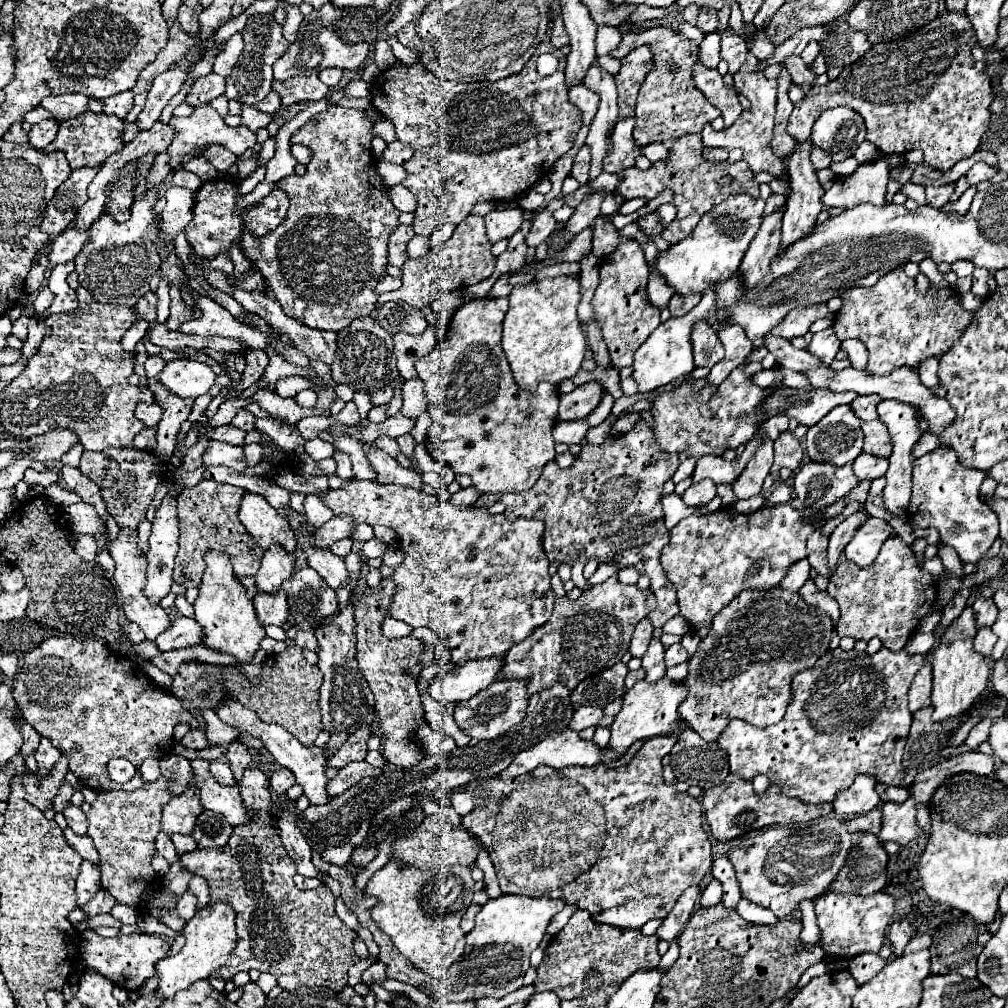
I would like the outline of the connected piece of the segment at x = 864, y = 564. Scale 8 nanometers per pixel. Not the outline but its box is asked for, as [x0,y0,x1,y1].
[844,518,894,568]

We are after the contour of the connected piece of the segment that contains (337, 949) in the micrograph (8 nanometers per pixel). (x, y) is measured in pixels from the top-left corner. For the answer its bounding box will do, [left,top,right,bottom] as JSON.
[180,768,360,992]

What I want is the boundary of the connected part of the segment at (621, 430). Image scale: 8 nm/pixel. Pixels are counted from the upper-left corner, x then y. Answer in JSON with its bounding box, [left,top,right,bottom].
[611,412,641,436]

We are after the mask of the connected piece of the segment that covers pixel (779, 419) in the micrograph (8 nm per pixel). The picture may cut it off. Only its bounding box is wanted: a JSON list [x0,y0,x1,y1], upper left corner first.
[760,416,788,440]

